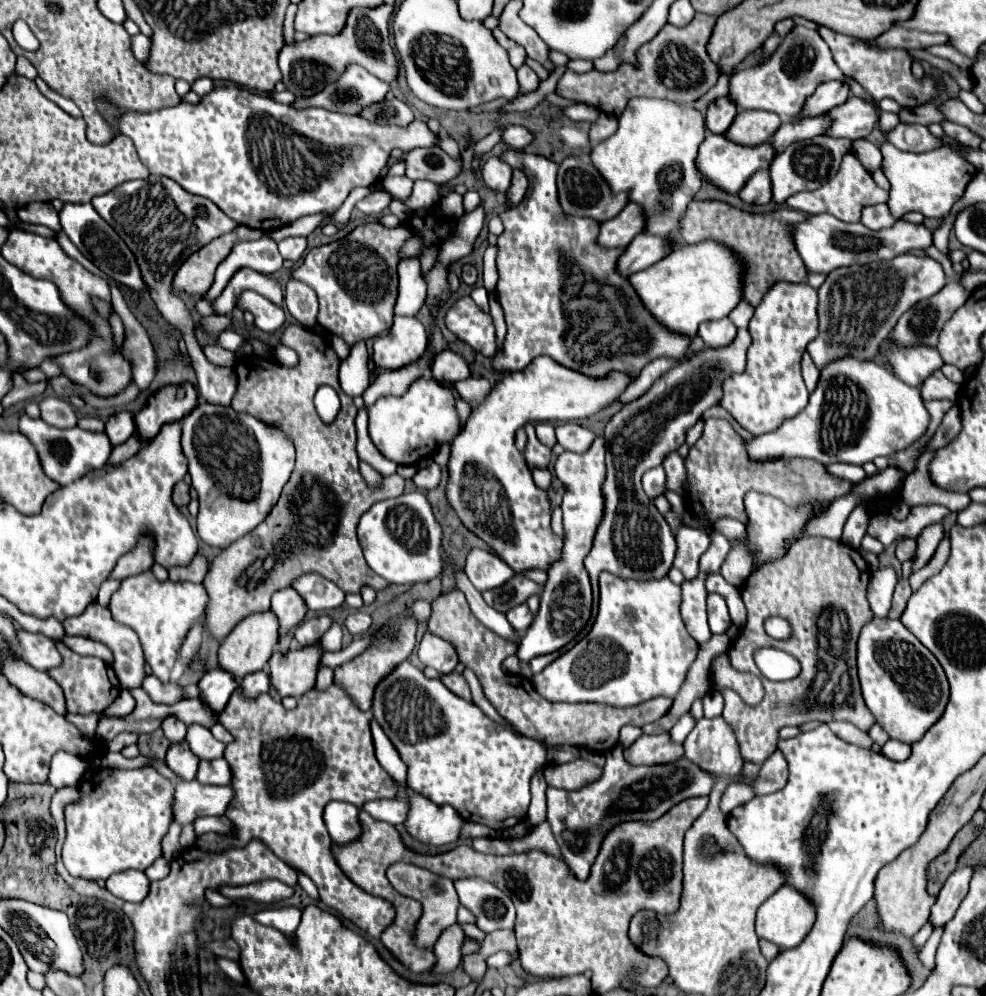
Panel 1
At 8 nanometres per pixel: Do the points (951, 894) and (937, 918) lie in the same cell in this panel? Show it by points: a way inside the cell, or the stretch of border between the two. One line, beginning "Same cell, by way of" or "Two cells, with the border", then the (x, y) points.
Same cell, by way of (945, 909)

